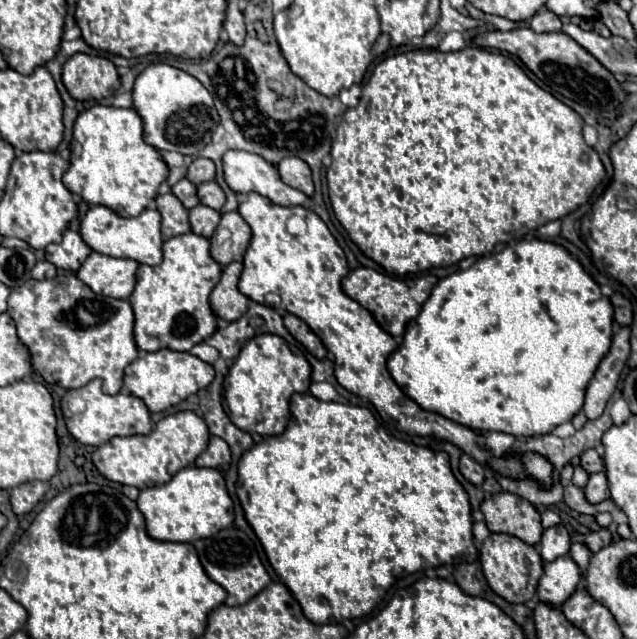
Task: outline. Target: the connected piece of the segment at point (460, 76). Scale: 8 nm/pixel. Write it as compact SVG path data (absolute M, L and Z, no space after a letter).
M435 48L411 50L395 54L379 62L363 86L363 96L355 108L349 108L343 114L343 120L337 128L337 142L331 148L331 166L327 168L327 186L333 212L343 228L349 232L351 240L377 264L381 264L389 274L405 276L417 274L429 268L441 268L457 264L467 256L489 254L497 244L507 242L509 238L523 238L527 232L537 230L539 226L563 218L569 212L577 210L589 200L597 184L605 176L605 166L599 160L597 152L583 140L583 120L581 116L559 102L555 96L539 88L525 70L509 56L491 52L485 48L463 48L457 52L441 52Z

